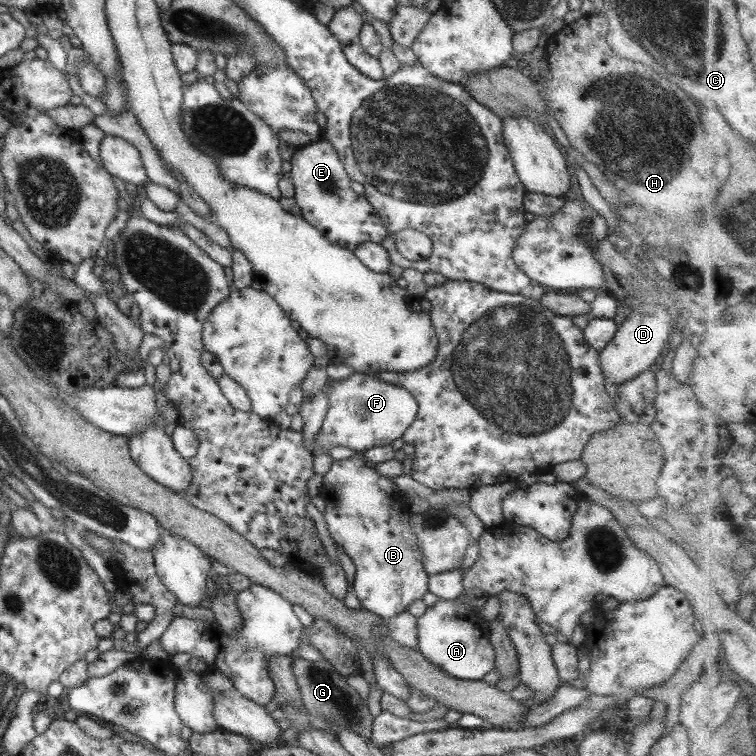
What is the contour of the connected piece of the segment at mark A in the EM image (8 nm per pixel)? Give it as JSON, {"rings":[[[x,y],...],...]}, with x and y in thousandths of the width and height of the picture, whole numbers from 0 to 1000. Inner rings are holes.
{"rings":[[[634,779],[615,782],[614,799],[606,800],[599,794],[577,795],[565,803],[556,816],[550,817],[550,858],[570,877],[579,881],[591,893],[610,899],[636,899],[653,882],[653,860],[646,848],[644,823],[631,817],[634,804],[642,799],[646,786]]]}

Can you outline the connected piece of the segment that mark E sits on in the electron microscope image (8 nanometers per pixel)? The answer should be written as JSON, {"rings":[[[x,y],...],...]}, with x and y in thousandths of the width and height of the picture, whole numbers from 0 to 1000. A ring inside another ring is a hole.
{"rings":[[[433,187],[409,188],[392,196],[384,209],[384,218],[382,235],[389,246],[388,261],[397,279],[397,288],[421,304],[438,323],[468,332],[480,320],[503,323],[511,313],[512,306],[504,290],[499,288],[496,278],[480,258],[470,255],[462,247],[463,235],[443,197]]]}

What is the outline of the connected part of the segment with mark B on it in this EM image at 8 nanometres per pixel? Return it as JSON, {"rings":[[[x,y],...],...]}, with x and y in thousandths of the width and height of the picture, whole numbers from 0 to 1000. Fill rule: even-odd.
{"rings":[[[470,597],[467,603],[438,612],[435,623],[427,628],[422,655],[429,661],[426,677],[435,709],[443,721],[462,737],[470,750],[466,776],[476,796],[476,804],[492,810],[505,819],[520,817],[537,807],[538,800],[557,792],[565,783],[566,759],[557,745],[557,730],[549,725],[549,708],[542,697],[541,660],[525,653],[517,634],[485,619],[479,599]]]}

